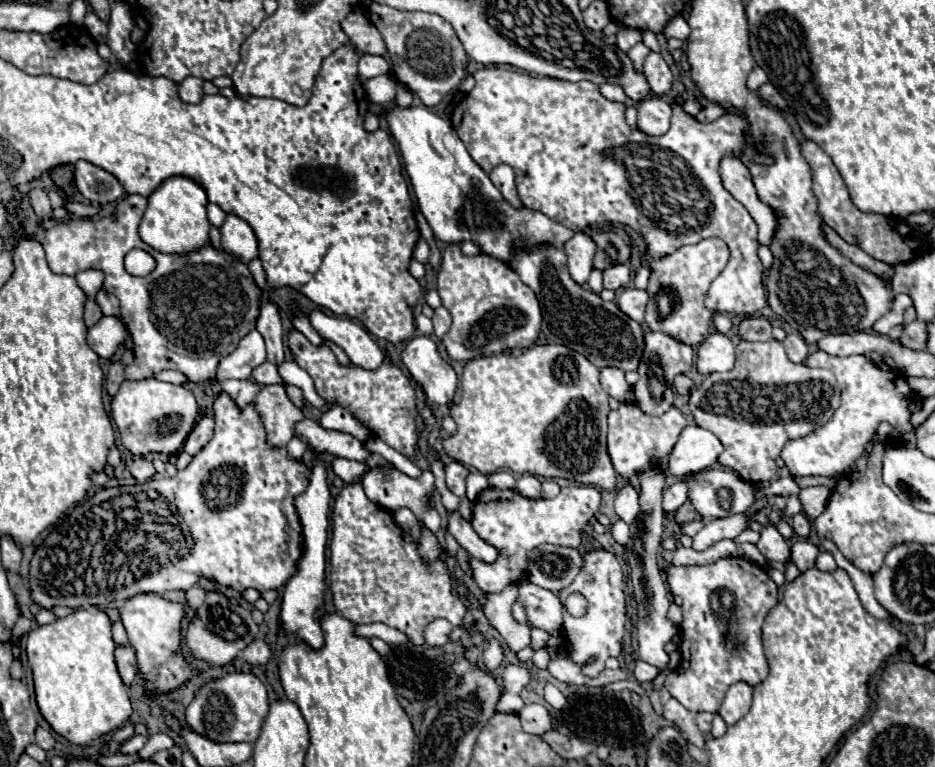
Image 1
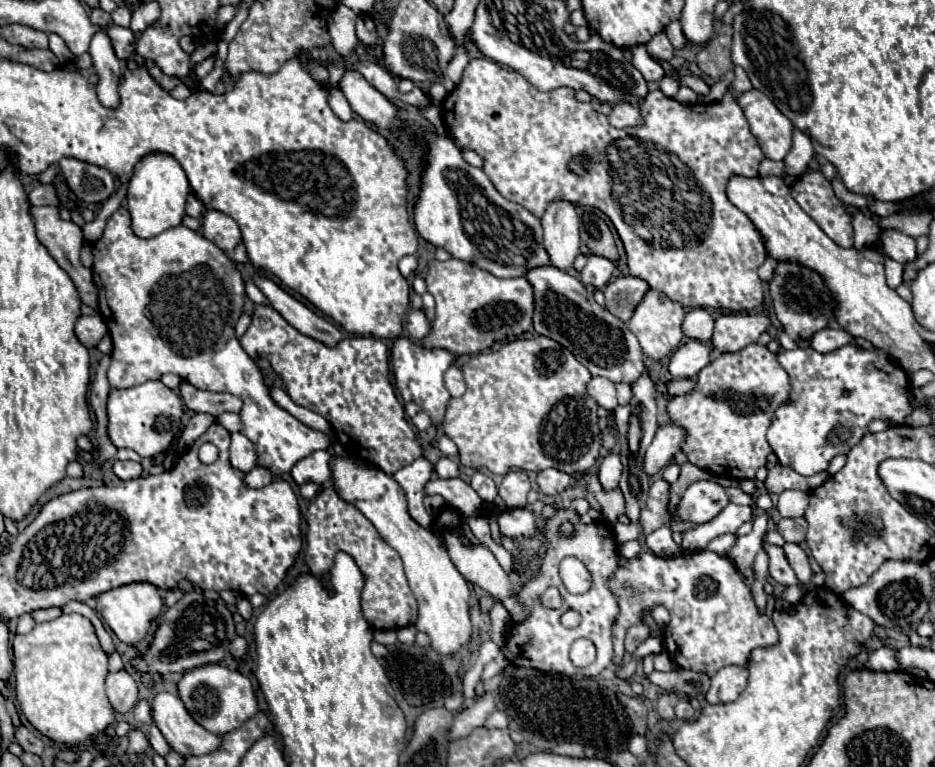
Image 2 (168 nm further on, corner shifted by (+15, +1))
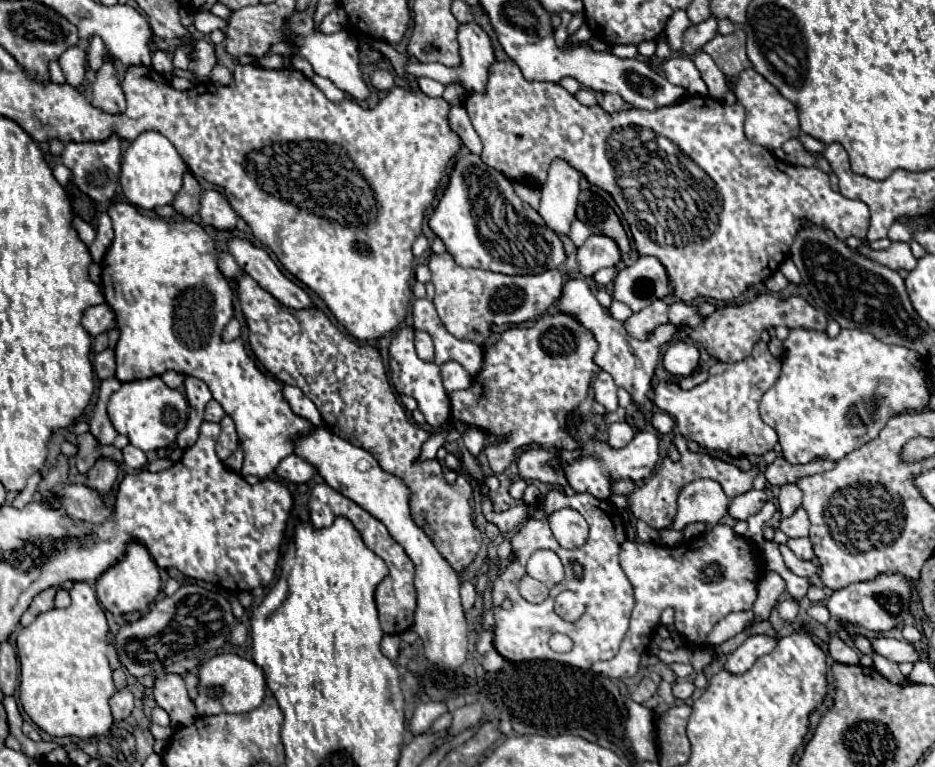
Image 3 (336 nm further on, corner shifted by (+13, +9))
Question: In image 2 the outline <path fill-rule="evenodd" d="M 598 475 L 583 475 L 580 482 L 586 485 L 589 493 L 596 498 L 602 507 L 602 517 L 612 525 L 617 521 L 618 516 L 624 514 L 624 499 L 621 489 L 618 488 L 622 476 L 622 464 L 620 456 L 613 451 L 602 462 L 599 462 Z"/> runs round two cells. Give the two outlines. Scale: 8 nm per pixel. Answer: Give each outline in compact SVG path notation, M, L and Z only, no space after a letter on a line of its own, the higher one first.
M609 451L606 458L604 458L602 462L599 462L598 466L598 480L601 483L603 490L605 490L605 492L616 490L622 476L622 464L620 456L613 451Z
M585 474L581 476L580 482L586 485L588 492L592 493L599 505L601 505L603 519L612 525L618 522L618 516L624 514L624 499L622 499L621 489L616 488L611 492L605 492L598 480L598 475L590 476Z

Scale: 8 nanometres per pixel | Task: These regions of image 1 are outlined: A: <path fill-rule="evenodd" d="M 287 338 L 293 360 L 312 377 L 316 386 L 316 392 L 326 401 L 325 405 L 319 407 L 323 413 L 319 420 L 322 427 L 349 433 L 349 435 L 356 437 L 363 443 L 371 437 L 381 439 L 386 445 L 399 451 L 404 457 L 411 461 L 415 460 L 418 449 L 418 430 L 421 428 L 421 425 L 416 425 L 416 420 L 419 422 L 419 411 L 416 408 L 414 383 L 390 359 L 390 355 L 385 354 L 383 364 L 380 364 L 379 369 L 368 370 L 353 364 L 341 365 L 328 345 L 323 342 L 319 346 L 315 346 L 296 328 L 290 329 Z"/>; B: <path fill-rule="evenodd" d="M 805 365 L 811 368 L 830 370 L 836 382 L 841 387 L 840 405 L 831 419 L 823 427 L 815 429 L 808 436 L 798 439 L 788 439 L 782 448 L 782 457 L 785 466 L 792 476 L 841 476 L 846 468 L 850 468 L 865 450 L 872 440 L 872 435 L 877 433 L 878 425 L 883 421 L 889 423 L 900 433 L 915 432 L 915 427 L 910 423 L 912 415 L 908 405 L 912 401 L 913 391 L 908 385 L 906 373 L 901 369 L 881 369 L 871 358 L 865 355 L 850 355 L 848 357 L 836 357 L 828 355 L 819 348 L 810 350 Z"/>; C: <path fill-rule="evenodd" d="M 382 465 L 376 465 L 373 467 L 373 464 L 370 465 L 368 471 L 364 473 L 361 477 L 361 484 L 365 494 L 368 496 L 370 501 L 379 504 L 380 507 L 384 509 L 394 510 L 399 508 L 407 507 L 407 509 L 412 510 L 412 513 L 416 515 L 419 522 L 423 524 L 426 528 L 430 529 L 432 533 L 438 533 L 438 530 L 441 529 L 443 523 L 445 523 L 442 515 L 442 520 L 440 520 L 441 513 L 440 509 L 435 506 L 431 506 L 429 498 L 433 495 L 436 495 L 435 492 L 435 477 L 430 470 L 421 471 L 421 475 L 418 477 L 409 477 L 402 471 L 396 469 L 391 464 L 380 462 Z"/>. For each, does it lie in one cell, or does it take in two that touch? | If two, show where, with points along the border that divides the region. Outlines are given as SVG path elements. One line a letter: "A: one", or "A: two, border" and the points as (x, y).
A: two, border (323, 413), (332, 405), (341, 405), (372, 436)
B: one
C: one

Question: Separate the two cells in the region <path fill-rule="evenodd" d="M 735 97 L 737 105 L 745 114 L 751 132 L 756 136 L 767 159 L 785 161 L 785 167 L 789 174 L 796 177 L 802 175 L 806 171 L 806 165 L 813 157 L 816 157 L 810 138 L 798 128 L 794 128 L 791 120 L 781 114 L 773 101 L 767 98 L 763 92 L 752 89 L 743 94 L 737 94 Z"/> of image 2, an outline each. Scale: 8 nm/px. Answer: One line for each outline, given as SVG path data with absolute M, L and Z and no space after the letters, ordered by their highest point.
M752 89L735 97L767 159L784 161L792 147L791 120L759 90Z
M794 128L791 150L788 152L788 156L784 158L785 167L788 169L789 174L796 177L802 175L806 171L806 165L810 163L813 157L816 157L816 154L810 138L798 128Z

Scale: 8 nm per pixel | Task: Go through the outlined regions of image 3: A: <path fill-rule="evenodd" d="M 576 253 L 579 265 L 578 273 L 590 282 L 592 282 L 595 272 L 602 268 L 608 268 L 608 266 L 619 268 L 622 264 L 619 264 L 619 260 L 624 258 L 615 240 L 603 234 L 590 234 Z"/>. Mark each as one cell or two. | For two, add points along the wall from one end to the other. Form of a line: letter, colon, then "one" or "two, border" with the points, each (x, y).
A: one

